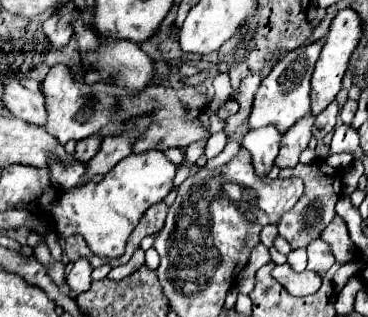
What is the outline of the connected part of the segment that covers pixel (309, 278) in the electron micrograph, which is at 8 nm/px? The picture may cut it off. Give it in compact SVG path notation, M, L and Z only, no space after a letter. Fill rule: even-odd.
M288 263L284 265L276 265L272 269L274 279L294 297L306 297L306 295L312 295L320 289L322 285L322 277L314 271L302 271L302 273L296 273L288 267Z

